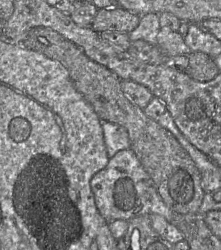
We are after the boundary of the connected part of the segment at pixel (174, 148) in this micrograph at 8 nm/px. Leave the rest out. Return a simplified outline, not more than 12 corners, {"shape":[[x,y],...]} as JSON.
{"shape":[[50,28],[25,48],[61,63],[130,148],[173,213],[198,213],[200,171],[114,72]]}

